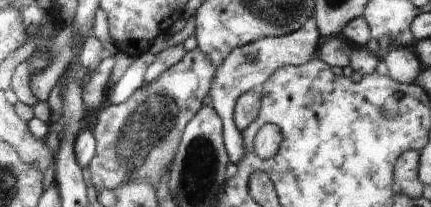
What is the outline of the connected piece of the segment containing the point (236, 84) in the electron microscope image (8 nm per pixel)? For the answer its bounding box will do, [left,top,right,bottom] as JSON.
[210,16,323,165]

